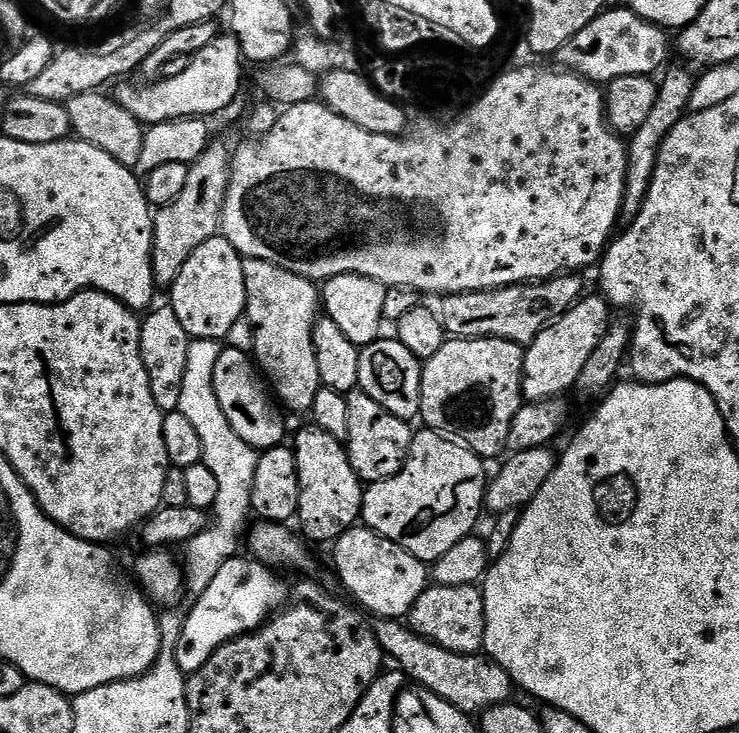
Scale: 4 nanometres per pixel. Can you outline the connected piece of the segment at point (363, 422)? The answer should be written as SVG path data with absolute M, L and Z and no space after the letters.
M362 391L347 393L346 402L350 434L346 441L350 466L354 466L354 474L365 485L376 484L379 480L388 480L398 474L404 465L404 459L412 445L414 428L411 423L386 410L386 406L378 406L370 394Z

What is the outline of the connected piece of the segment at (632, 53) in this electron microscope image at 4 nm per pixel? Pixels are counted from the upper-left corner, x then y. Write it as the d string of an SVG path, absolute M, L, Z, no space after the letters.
M627 6L608 8L596 16L590 26L582 26L570 42L562 45L554 53L554 60L561 69L581 76L583 80L607 86L618 78L659 73L668 60L668 36L660 25L642 19Z

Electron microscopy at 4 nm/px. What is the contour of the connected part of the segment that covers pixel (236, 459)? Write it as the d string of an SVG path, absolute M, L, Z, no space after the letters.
M192 340L186 354L186 375L182 377L182 402L178 411L186 414L187 420L194 425L194 431L202 441L202 463L210 466L214 478L222 482L251 482L254 470L258 468L260 452L234 434L230 422L226 422L226 414L222 414L222 406L218 406L218 394L214 394L214 365L218 363L218 354L222 354L224 347L218 340Z

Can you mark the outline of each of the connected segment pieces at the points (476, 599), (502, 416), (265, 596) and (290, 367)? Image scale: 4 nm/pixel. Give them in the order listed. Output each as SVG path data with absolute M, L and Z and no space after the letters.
M477 585L429 586L406 617L413 632L450 652L477 655L483 649L486 634L484 594Z
M482 338L481 340L445 339L442 350L434 358L423 361L422 390L420 391L419 419L441 436L447 436L475 452L481 458L496 456L508 446L510 422L518 414L522 403L524 381L524 348L509 340Z
M251 558L231 560L218 570L214 582L206 586L201 596L195 597L192 613L182 620L176 661L185 674L196 672L226 642L255 632L268 623L273 613L285 603L284 588L276 576L279 575L273 569Z
M245 259L244 277L244 310L252 327L251 355L275 399L285 409L288 407L292 412L311 413L314 397L322 387L318 358L314 358L314 326L322 312L321 289L313 281L282 266L261 260Z

